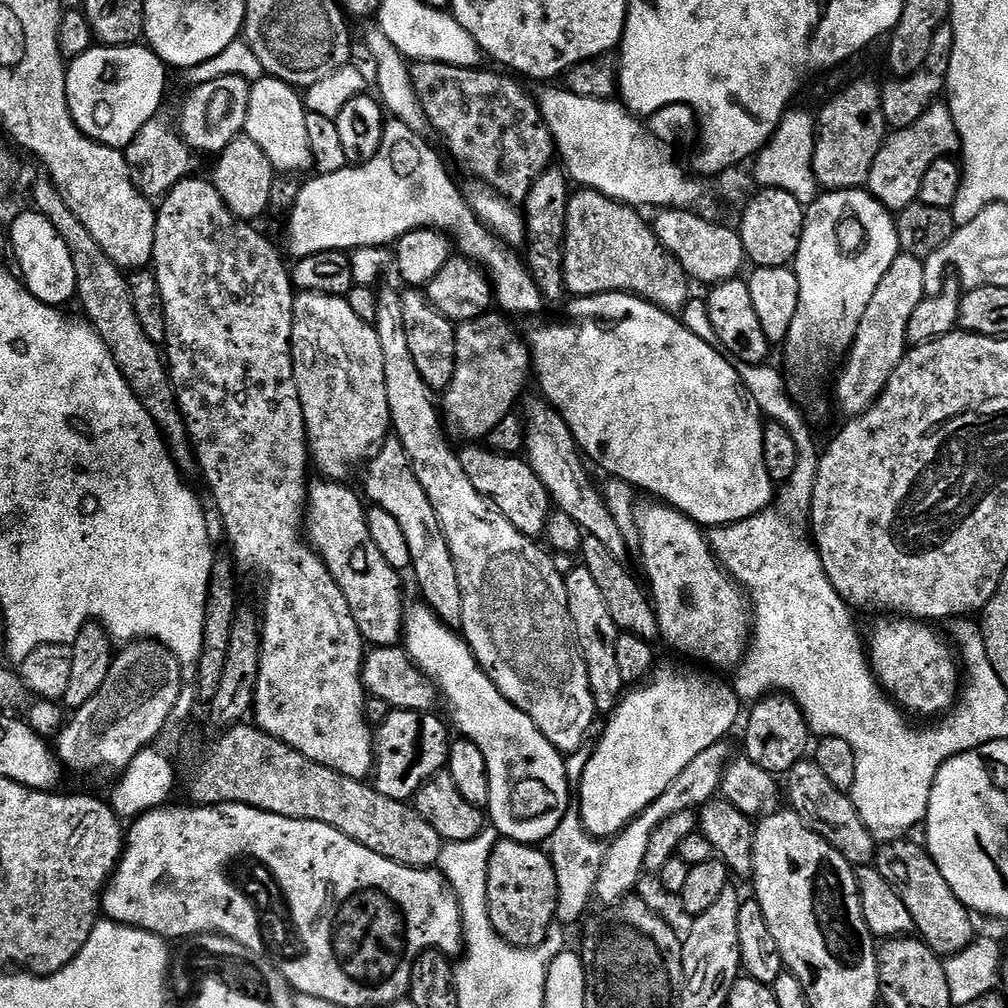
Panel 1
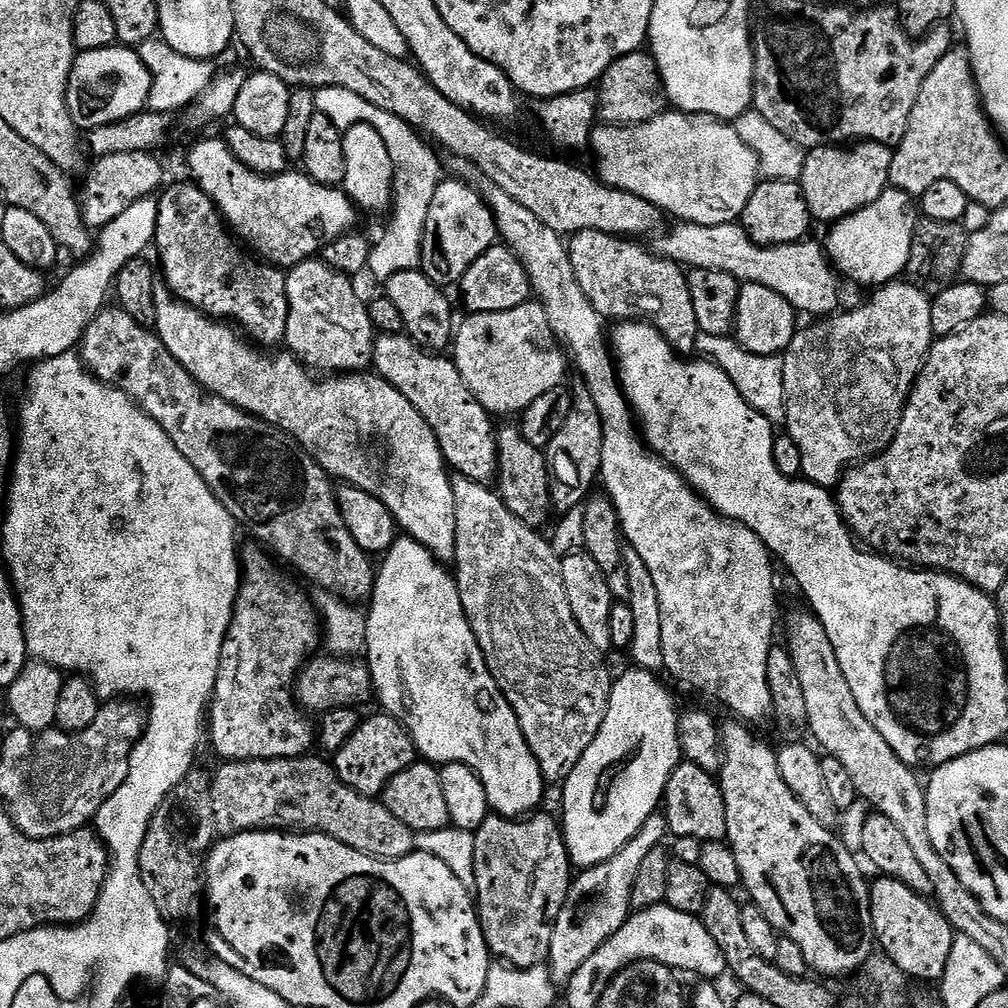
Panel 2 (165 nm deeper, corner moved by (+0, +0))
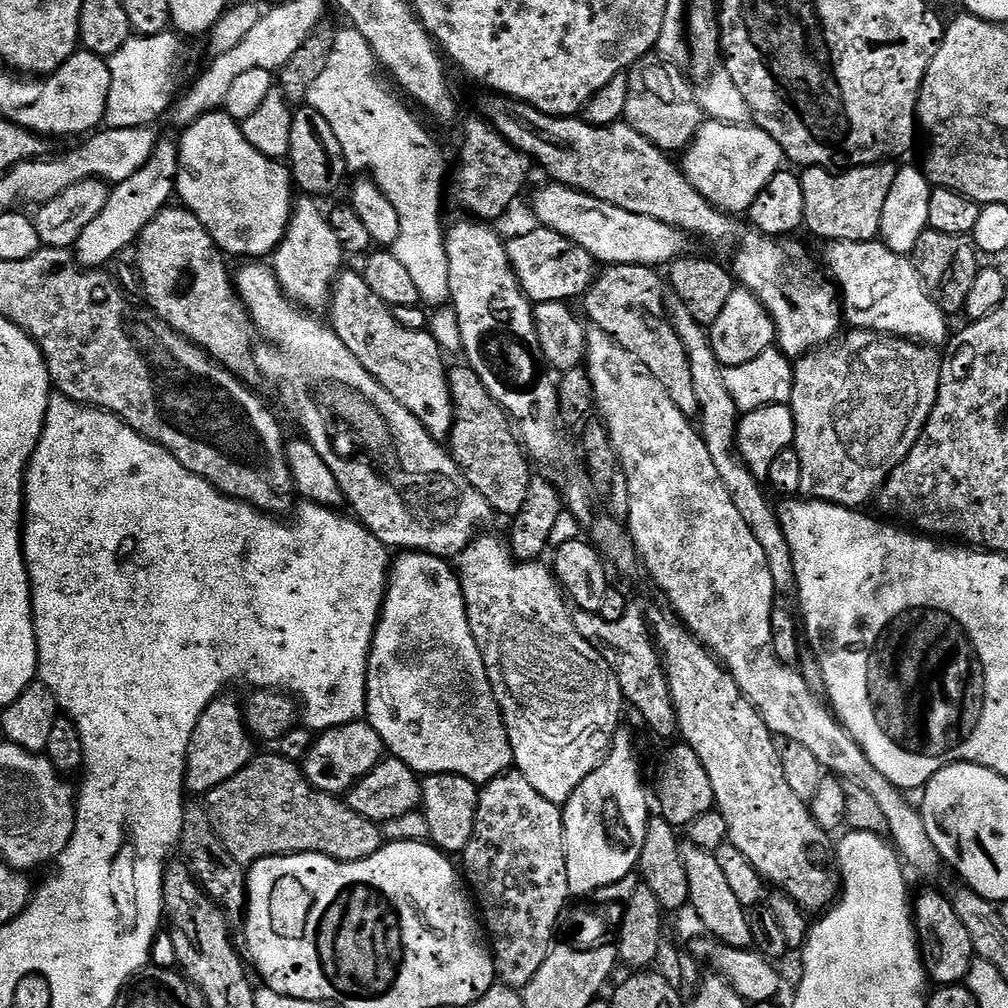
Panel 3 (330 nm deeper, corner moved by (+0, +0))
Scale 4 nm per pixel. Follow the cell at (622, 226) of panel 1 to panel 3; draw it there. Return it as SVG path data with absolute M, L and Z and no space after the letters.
M617 264L605 267L582 298L587 314L585 317L591 325L603 330L608 337L639 361L667 391L670 400L678 406L678 410L688 419L694 420L699 417L700 407L694 393L694 380L691 377L688 355L671 324L671 320L668 319L666 295L664 296L666 284L663 277L661 275L659 277L657 274L655 269L643 267L641 264Z

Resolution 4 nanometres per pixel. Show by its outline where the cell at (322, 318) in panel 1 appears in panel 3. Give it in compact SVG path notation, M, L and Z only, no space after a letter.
M301 195L295 201L292 220L288 223L286 234L270 257L270 267L276 274L276 281L284 295L293 304L312 314L329 307L332 299L332 284L342 271L340 263L346 260L346 253L331 228L329 217L323 212L315 199Z

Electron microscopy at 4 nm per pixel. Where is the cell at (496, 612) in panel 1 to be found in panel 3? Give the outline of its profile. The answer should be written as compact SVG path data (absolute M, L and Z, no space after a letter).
M477 535L476 539L468 544L466 550L458 557L458 575L470 630L474 634L474 642L478 642L478 650L482 650L482 658L486 662L486 674L490 678L496 701L504 715L504 725L510 738L515 771L523 774L526 782L530 782L530 786L534 786L534 790L538 790L538 794L542 794L542 798L563 806L567 804L577 786L604 761L612 747L612 739L615 738L617 732L621 731L620 715L623 714L624 708L626 709L622 686L618 686L618 678L614 674L614 670L610 670L610 662L606 662L606 658L602 658L602 654L598 654L598 650L594 650L594 646L590 646L590 642L586 642L586 638L582 638L582 634L578 634L572 621L572 612L566 603L566 597L553 569L551 567L543 568L543 563L540 562L520 564L513 558L512 551L503 539L499 540L496 536L484 535Z

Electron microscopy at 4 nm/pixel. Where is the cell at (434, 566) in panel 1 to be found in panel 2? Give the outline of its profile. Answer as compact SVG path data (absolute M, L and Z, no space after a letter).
M163 282L154 286L154 312L156 337L162 346L166 346L166 350L170 350L170 354L174 354L174 358L178 358L180 365L199 382L204 391L285 432L316 459L318 466L322 466L329 477L366 490L366 494L374 494L374 498L382 501L407 539L426 546L428 553L438 563L455 565L458 518L454 506L453 477L444 461L442 446L438 446L438 438L434 438L434 430L430 430L430 422L418 414L418 409L406 399L406 394L394 390L394 386L390 386L390 382L381 376L364 372L328 374L317 378L291 352L280 350L273 354L253 346L238 334L231 323L210 318L194 306L182 302Z

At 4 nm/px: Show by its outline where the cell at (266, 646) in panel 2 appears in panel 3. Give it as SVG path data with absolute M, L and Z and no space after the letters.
M221 694L206 706L202 718L198 718L198 726L194 726L194 734L190 738L188 757L184 767L184 786L189 793L213 792L222 782L234 778L238 770L242 770L254 759L254 741L244 725L244 713L241 705L229 694Z

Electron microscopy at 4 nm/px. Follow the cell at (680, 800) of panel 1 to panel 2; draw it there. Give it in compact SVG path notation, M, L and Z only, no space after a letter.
M657 814L646 818L642 830L614 854L606 862L602 862L593 868L585 868L573 879L572 885L576 892L568 892L566 902L554 922L554 934L550 938L550 954L546 964L550 969L555 983L560 986L567 985L568 979L627 922L632 907L632 891L634 890L634 878L638 878L638 869L650 850L661 847L665 843L664 836L669 835L668 824L663 815Z

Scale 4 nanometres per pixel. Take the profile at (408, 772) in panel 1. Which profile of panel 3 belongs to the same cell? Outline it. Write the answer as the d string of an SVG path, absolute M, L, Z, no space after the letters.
M363 719L353 720L337 728L323 729L304 756L302 771L313 788L340 798L362 778L366 778L366 774L370 774L370 770L374 770L374 766L378 766L385 756L382 738L378 738L378 734Z

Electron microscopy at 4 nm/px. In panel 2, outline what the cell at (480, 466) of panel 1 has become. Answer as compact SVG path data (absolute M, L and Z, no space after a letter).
M407 335L375 337L372 350L375 375L381 376L394 390L406 394L406 399L418 409L418 414L430 422L438 446L442 446L444 461L453 473L470 478L479 484L491 485L497 479L500 463L496 447L497 429L492 428L493 417L470 394L470 386L462 382L455 359L425 350L409 340Z

